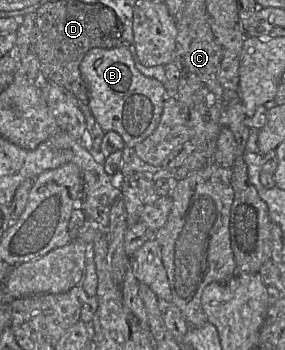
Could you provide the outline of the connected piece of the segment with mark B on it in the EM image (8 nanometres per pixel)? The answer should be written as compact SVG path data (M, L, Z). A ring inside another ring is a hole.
M125 45L91 49L79 68L89 91L91 112L105 133L114 131L123 138L125 146L135 148L154 132L167 97L166 89L161 82L143 75L136 68Z

